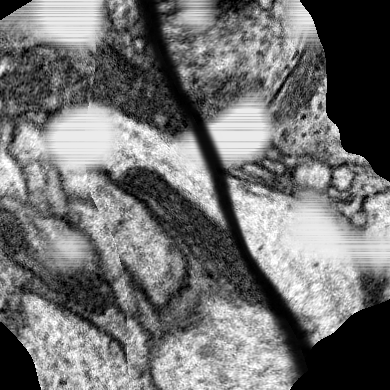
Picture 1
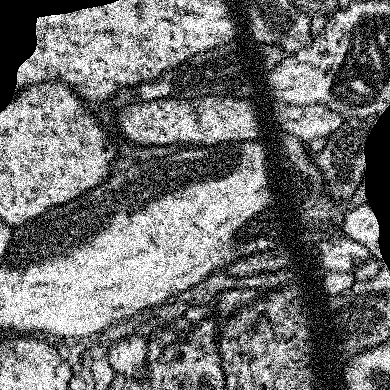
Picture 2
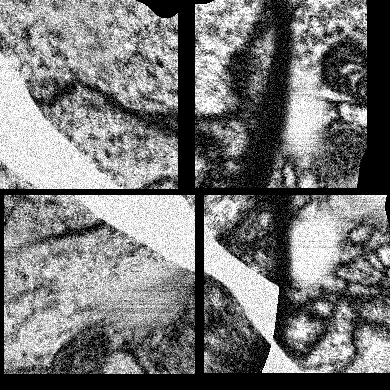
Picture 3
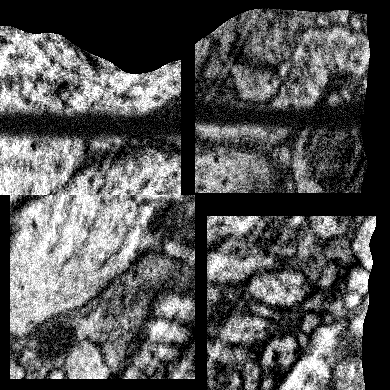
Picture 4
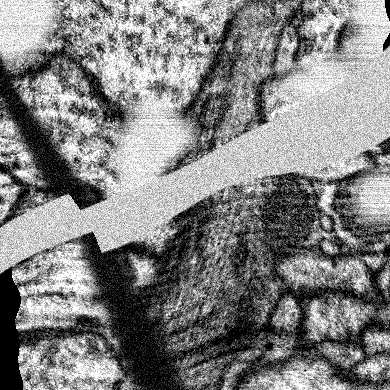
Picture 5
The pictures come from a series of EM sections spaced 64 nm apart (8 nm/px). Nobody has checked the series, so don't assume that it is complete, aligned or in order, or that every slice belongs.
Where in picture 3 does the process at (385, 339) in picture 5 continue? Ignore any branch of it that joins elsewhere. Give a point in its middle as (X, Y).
(333, 283)

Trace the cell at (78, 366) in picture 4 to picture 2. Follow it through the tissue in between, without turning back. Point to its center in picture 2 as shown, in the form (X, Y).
(128, 356)

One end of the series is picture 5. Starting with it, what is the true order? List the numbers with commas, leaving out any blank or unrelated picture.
5, 3, 4, 2, 1

